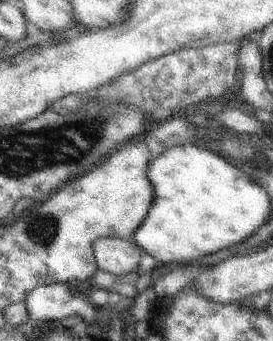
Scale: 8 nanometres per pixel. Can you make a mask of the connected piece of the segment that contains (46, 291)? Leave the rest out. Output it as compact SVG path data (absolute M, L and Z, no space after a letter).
M66 283L36 286L25 299L32 321L62 321L72 315L80 315L86 323L96 321L97 309L90 301L74 297Z

